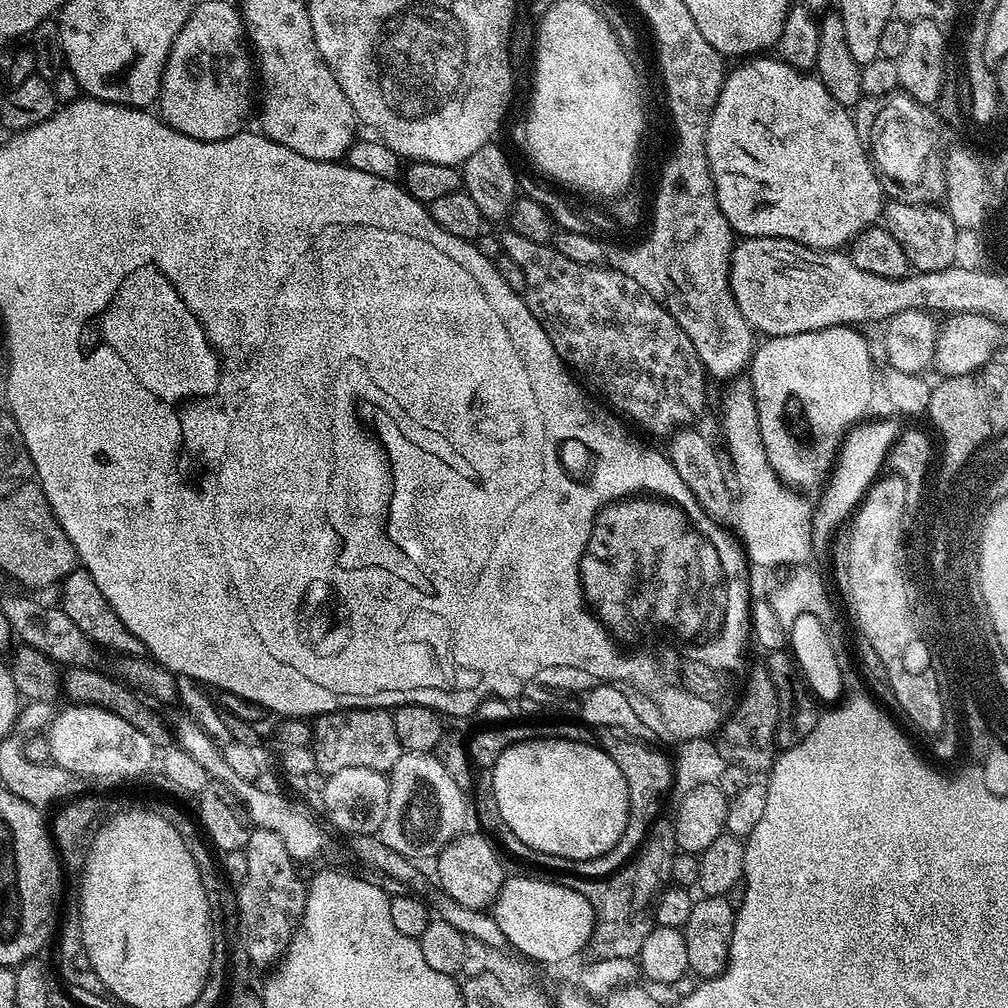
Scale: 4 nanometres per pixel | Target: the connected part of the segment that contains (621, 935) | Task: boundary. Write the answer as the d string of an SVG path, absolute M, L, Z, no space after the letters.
M657 818L652 822L647 839L640 845L640 851L612 875L563 877L562 883L582 894L594 910L596 921L586 949L591 959L639 957L642 942L646 942L646 934L654 927L656 900L669 887L677 851L675 823L671 819Z

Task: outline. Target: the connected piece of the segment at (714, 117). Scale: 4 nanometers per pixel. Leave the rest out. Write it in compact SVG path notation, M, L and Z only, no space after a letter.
M760 54L737 64L740 65L733 72L731 69L725 75L724 85L718 94L718 102L708 119L708 129L704 139L706 158L710 166L712 181L716 187L716 201L726 222L732 227L733 233L744 238L777 236L783 240L793 240L799 244L805 244L808 248L821 250L840 250L851 245L858 233L873 227L882 216L882 184L874 171L874 165L860 135L856 132L856 122L852 118L851 111L843 108L838 102L834 102L834 98L826 90L824 83L815 75L809 74L807 71L800 71L775 55Z

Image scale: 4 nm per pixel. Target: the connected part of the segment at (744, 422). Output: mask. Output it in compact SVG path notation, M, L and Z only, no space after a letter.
M741 374L727 388L724 410L722 409L722 444L728 447L726 456L731 460L734 474L738 478L734 523L736 522L736 528L740 531L738 540L742 551L751 563L753 560L757 569L803 565L812 555L813 505L807 504L803 495L781 483L766 458L751 379Z

